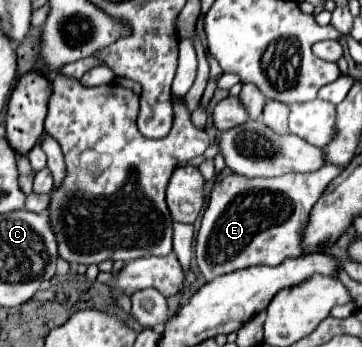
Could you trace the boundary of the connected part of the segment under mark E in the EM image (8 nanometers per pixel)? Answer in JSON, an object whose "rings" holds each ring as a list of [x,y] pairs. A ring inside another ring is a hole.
{"rings":[[[324,164],[314,172],[292,172],[274,178],[246,178],[228,174],[220,178],[210,194],[196,236],[196,262],[202,276],[210,282],[222,274],[242,268],[268,264],[278,266],[286,258],[304,254],[302,234],[308,226],[310,212],[326,186],[340,174],[340,168]]]}

